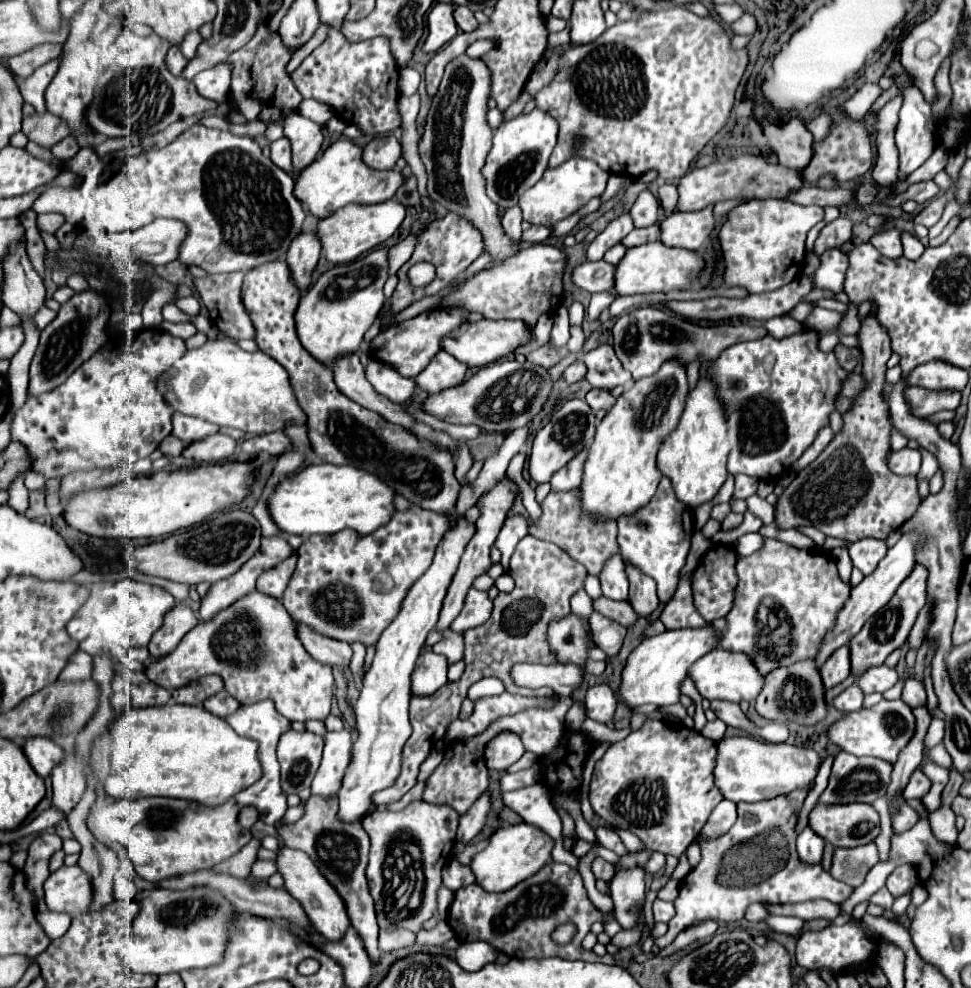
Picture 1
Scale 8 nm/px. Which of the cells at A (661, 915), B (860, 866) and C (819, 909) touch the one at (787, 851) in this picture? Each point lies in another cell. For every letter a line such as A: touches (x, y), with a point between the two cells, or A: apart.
A: touches (674, 914)
B: touches (840, 880)
C: touches (804, 901)

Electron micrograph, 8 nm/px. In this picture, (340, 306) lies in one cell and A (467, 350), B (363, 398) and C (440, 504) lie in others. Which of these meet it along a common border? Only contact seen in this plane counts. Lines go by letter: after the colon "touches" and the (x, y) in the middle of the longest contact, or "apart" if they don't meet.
A: apart
B: touches (343, 356)
C: touches (300, 340)

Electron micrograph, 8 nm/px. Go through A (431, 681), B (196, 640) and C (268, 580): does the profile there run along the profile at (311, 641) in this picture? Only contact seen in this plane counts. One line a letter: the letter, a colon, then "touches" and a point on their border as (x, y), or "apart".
A: apart
B: touches (308, 651)
C: apart

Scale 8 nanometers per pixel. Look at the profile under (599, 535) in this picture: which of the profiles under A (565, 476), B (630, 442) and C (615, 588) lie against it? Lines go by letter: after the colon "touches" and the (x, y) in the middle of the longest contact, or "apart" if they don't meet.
A: touches (564, 490)
B: touches (592, 512)
C: touches (606, 561)

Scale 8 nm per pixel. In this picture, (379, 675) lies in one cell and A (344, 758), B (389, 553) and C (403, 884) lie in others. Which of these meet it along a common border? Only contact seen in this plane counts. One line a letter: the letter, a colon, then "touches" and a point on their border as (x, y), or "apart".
A: touches (345, 769)
B: touches (412, 584)
C: touches (368, 814)

